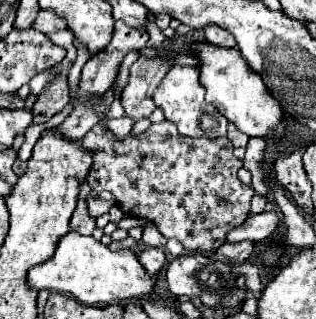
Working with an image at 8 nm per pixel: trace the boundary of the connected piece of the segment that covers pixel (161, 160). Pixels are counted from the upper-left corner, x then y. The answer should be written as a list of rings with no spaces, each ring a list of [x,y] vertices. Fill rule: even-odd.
[[[160,121],[152,123],[146,131],[134,135],[130,133],[126,139],[118,139],[112,131],[108,131],[102,123],[96,123],[86,137],[82,139],[82,147],[92,153],[92,167],[86,175],[86,183],[92,187],[94,193],[110,191],[118,203],[118,207],[138,219],[150,219],[158,231],[168,239],[178,239],[186,251],[216,251],[220,245],[226,243],[226,233],[234,227],[240,227],[248,213],[250,213],[250,199],[254,195],[254,189],[250,185],[242,187],[242,181],[238,179],[238,169],[242,167],[242,161],[234,157],[234,147],[226,137],[218,139],[192,139],[182,137],[178,129],[174,129],[172,121]]]

